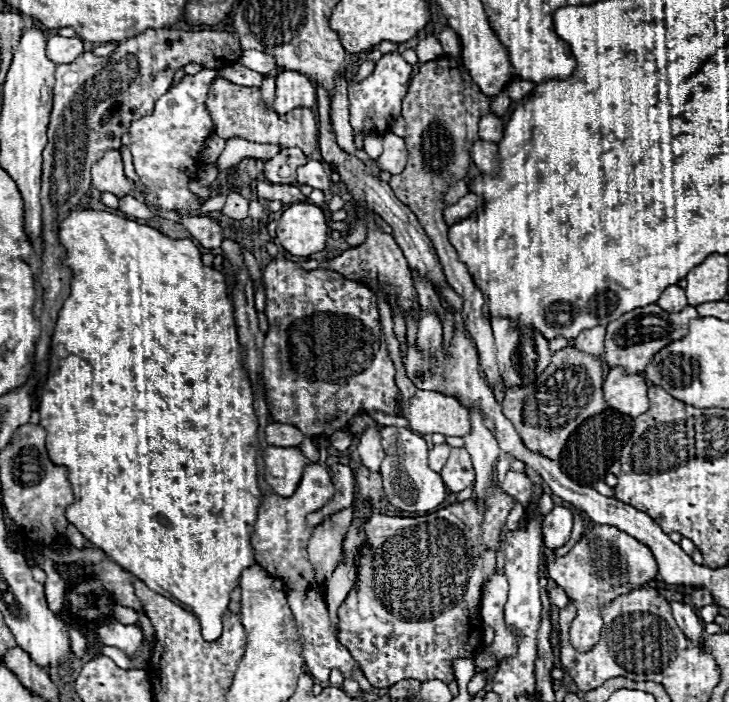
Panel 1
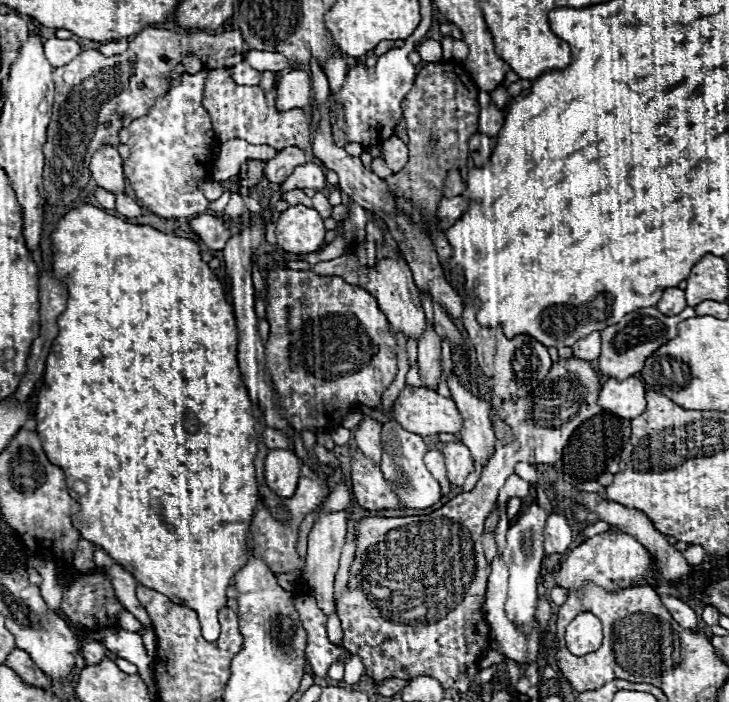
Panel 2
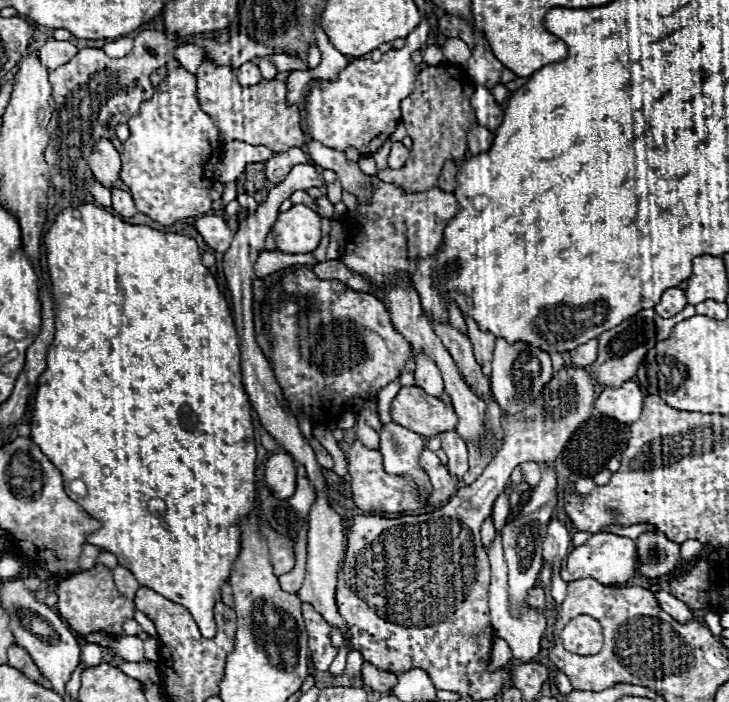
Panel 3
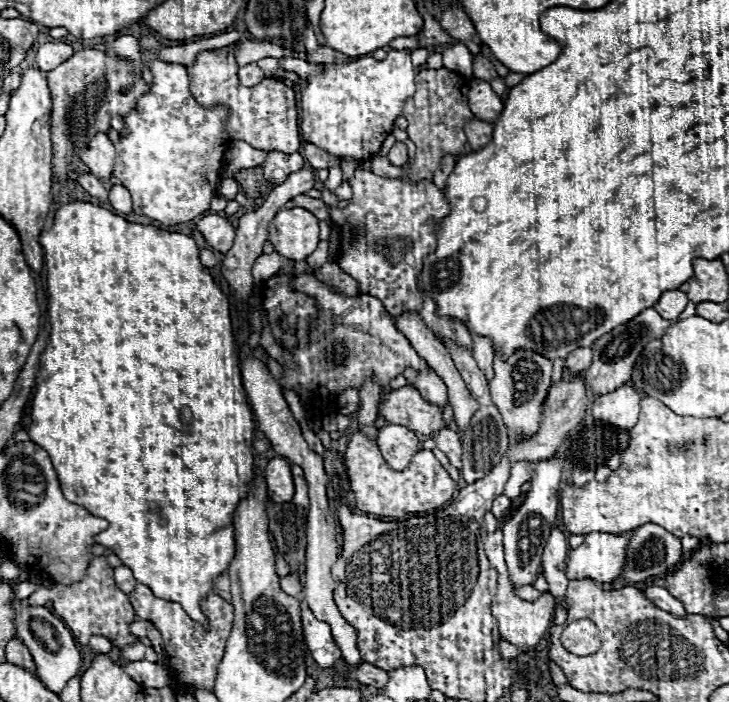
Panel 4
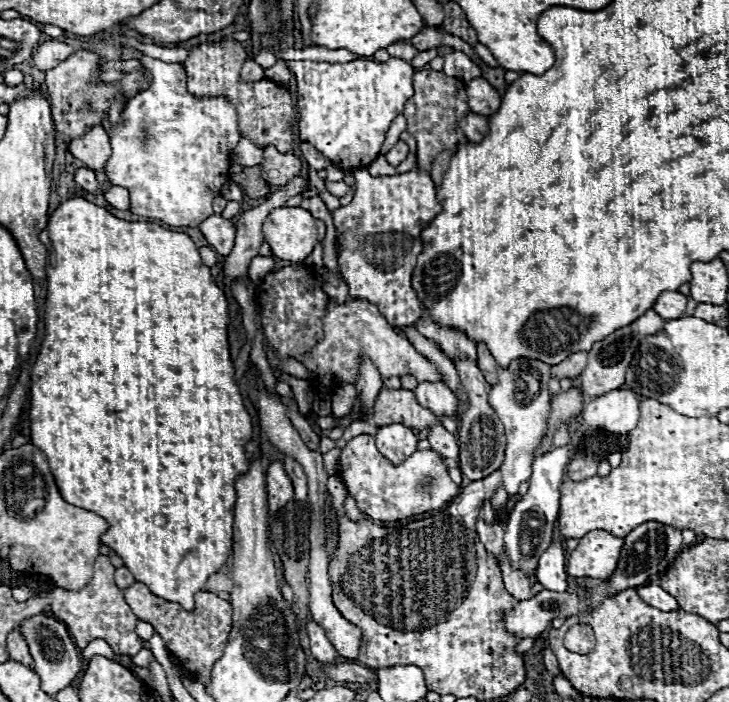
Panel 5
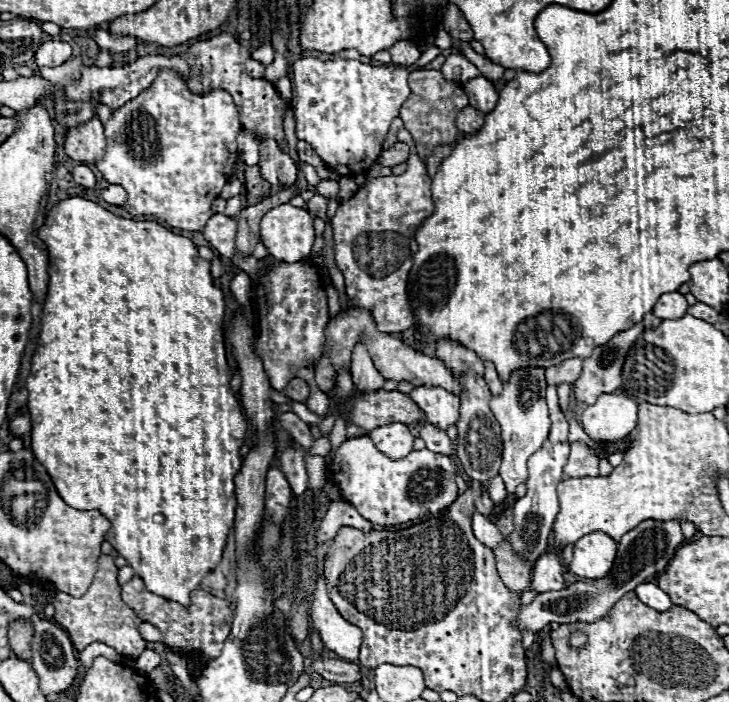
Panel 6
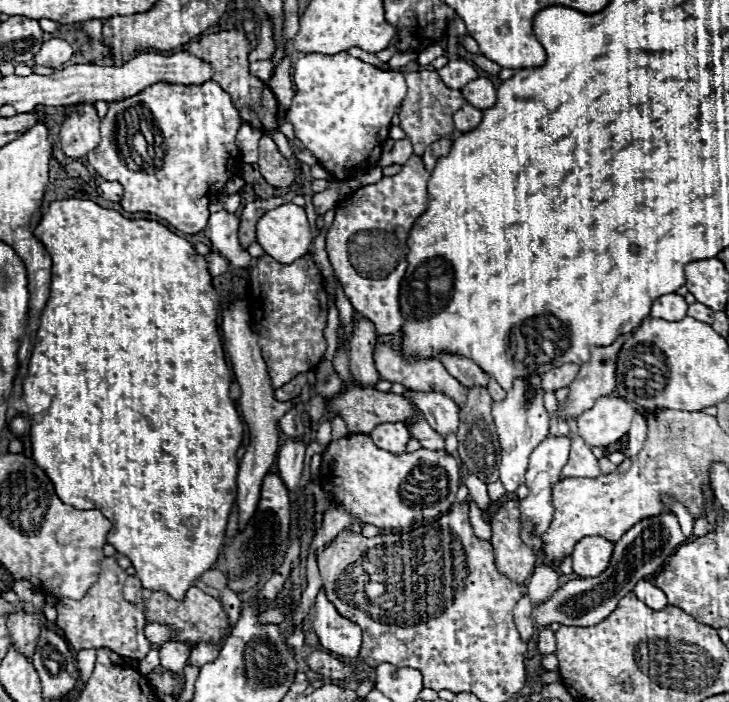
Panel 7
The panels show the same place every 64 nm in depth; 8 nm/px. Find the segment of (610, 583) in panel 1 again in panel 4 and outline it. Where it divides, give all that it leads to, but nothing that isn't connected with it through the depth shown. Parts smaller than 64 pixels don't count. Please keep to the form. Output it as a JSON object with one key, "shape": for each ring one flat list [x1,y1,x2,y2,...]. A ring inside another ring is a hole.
{"shape":[[586,534,582,546,574,548,566,560,566,578,592,578,594,582,616,582,626,562,628,538,618,534],[588,618,570,622,564,628,560,640,566,650,570,650,572,654,578,654,578,656,594,654,594,652,598,652,598,646,602,646,602,642,598,638,598,628]]}

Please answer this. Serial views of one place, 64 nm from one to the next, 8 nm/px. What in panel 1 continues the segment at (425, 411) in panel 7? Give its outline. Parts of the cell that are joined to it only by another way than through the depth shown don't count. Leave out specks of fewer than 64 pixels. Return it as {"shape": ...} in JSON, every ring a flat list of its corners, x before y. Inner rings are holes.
{"shape":[[420,310,418,320,418,346,424,352,436,352,442,344,442,322,436,312]]}

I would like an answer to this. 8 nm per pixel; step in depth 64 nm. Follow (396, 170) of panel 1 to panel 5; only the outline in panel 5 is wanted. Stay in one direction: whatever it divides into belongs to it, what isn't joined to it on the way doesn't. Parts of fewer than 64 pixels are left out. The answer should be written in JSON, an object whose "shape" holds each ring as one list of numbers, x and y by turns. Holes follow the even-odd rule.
{"shape":[[396,142,396,146,388,152,388,154,384,154,386,156,386,160,392,164,392,166,398,166,406,156,408,156,408,146,404,144,404,142]]}

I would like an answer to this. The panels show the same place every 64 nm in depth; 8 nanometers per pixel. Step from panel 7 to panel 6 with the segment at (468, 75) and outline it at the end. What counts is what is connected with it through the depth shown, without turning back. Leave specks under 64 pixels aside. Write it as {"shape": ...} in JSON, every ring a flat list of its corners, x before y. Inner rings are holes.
{"shape":[[460,52,446,56,446,62,440,68,440,72,444,74,446,80,452,80,452,82,468,82,470,78,480,76,478,68,466,56,462,56]]}

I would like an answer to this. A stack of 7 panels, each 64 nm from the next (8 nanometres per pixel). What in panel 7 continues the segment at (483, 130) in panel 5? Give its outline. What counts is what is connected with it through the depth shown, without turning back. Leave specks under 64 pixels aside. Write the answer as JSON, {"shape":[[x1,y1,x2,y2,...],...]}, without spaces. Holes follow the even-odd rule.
{"shape":[[464,104,456,114,454,114,454,124,456,124,456,130,458,132,470,132,474,128,478,128,482,122,482,110,470,106,470,104]]}

